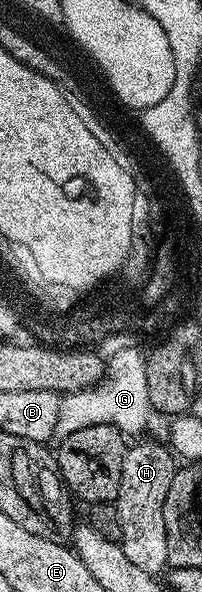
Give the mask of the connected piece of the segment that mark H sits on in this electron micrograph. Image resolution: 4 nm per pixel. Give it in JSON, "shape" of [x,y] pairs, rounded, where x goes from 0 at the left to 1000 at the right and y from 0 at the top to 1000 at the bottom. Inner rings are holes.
{"shape":[[[683,750],[629,755],[604,813],[584,829],[594,868],[594,914],[614,938],[693,963],[782,970],[827,958],[832,909],[812,895],[812,841],[871,796],[871,777],[847,758],[802,750]],[[866,780],[866,784],[861,784]]]}

